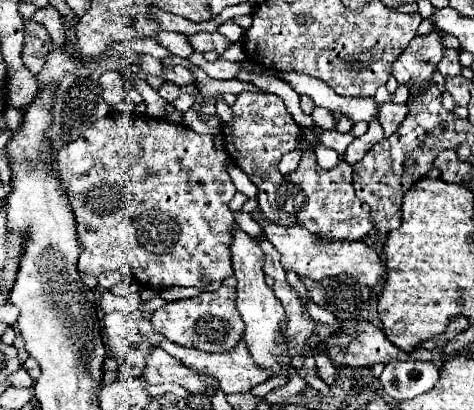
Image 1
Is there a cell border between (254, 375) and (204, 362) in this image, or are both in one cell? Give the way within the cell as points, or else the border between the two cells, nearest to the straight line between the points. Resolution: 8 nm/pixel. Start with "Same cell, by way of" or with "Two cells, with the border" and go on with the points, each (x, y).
Same cell, by way of (229, 372)

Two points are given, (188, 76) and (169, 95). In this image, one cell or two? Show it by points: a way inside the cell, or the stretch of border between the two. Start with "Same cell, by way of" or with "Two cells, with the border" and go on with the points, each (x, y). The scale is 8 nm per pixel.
Two cells, with the border (165, 80), (171, 81), (172, 83), (176, 83), (177, 86), (180, 86), (182, 88)

